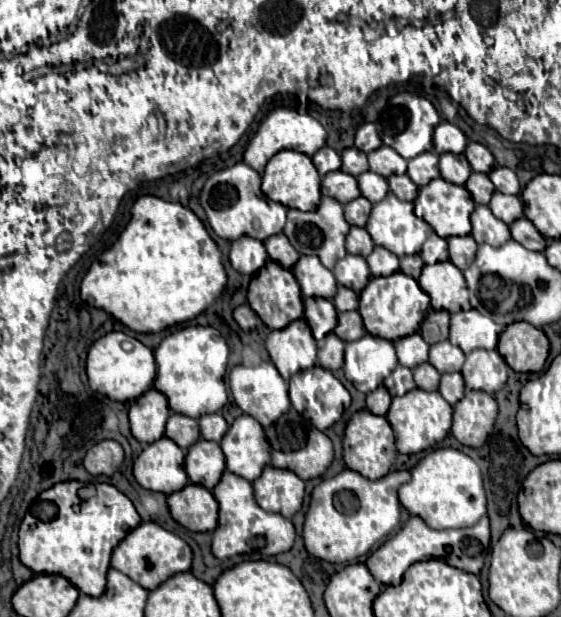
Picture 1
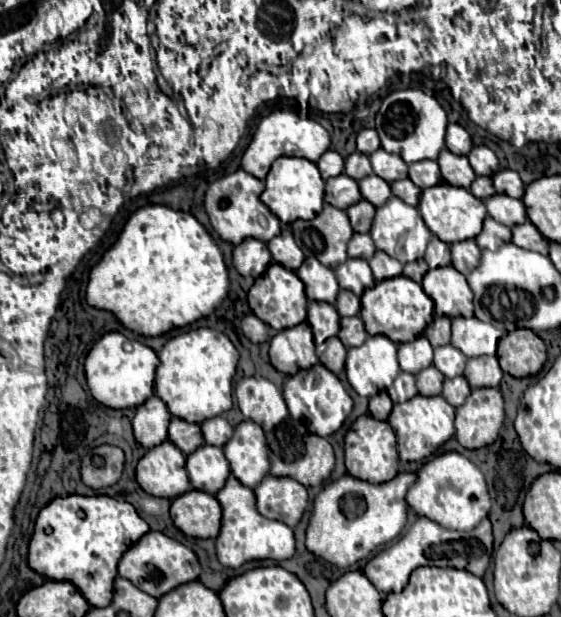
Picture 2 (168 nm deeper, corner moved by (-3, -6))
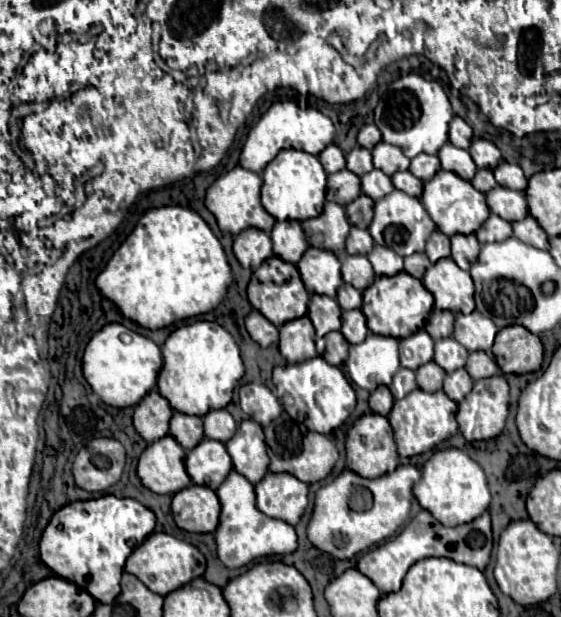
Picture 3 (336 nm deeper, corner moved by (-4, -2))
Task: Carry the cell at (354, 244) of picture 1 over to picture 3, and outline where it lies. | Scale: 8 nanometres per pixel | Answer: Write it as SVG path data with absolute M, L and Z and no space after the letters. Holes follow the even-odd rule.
M352 226L346 238L346 254L368 254L374 248L374 240L368 230Z

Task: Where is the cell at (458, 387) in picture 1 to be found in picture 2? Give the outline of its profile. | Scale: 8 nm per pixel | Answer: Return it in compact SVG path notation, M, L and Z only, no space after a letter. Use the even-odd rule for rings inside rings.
M457 376L457 378L447 378L445 382L443 382L443 398L447 400L447 402L451 402L451 406L461 406L465 400L467 400L467 396L471 394L471 386L467 384L467 380L463 378L463 376Z

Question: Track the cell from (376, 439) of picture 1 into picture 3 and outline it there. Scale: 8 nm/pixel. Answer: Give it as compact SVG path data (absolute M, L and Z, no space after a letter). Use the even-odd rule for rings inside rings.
M362 414L346 436L346 466L348 470L360 474L362 478L378 478L392 472L398 466L398 452L392 428L385 416Z

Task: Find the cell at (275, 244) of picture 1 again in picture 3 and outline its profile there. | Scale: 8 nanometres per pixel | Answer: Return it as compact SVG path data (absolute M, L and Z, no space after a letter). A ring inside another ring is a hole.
M298 220L276 222L270 238L274 244L274 254L292 264L296 264L302 258L302 254L308 250L308 242L304 238L304 232Z

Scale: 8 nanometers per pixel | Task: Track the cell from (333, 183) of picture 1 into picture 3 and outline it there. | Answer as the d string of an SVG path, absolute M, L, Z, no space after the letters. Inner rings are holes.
M340 170L336 174L328 176L328 190L326 190L326 198L346 206L352 200L356 200L362 194L360 190L360 178L356 174L352 174L350 170Z

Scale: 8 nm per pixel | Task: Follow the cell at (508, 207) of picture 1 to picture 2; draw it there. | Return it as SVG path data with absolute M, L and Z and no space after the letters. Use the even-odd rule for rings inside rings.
M495 194L485 200L485 206L487 206L487 212L491 214L491 218L495 218L499 224L505 224L509 228L527 222L525 206L521 200L509 198L505 194Z

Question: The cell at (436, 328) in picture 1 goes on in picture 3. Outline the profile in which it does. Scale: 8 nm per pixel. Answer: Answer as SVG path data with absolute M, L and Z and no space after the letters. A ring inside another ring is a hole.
M434 310L430 314L430 320L426 324L426 332L434 340L452 336L452 330L454 330L454 316L452 316L452 312L448 312L448 310Z

